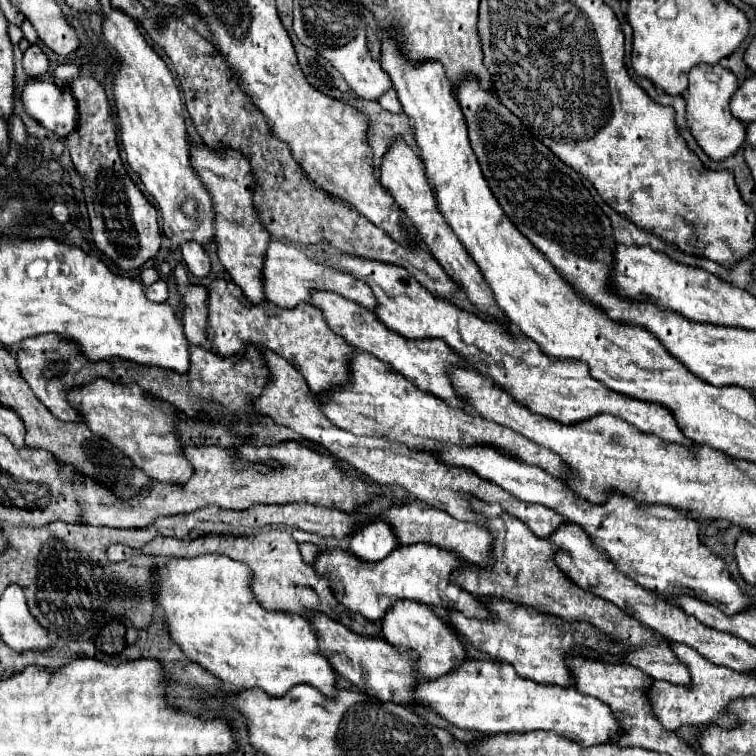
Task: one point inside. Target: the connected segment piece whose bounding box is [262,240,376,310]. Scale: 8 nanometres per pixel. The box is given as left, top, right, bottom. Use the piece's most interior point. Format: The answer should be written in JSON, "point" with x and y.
{"point":[288,275]}

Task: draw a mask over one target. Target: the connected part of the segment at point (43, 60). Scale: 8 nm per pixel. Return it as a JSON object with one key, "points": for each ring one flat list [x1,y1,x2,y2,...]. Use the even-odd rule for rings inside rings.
{"points":[[30,46,26,52,24,52,24,58,22,58,22,66,26,70,26,74,30,78,38,78,42,76,46,70,48,70,48,58,46,54,38,48,38,46]]}

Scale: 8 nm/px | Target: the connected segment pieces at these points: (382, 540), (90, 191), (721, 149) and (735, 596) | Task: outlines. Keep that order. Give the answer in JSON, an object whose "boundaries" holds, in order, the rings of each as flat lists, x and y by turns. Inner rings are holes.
{"boundaries":[[[370,520,360,526,360,530,356,530,350,540,350,552,366,562,378,562,386,558,396,546,396,534,392,534,388,522]],[[90,78,90,82,72,82,70,92,78,104,78,126,62,140,82,178,94,244,120,268,138,268,154,258,160,248,162,232,158,212,122,166,116,144,116,124,110,116,104,87]],[[700,64,696,68,692,68,690,72,690,86,688,86,688,94,686,94,686,106,688,106,688,126,690,132,694,134,696,142,700,144,700,148,712,158,712,160,726,160,730,158,746,140,746,124,740,122,738,118,732,116,728,102,732,98,732,94,738,88,738,80,736,76,720,66,720,64]],[[442,446,432,454,440,454,440,458,448,458,448,462,476,470,480,478,496,482,496,486,508,490,522,502,542,504,562,514,566,520,580,524,594,546,608,554,610,562,622,574,648,590,658,590,658,594,664,596,688,594,718,606,724,614,736,614,752,606,750,598,730,578,724,560,700,542,696,518,684,512,668,506,636,506,632,498,620,498,620,494,610,494,604,504,590,504,566,490,560,478,552,478,552,474,540,470,540,466,522,466,516,458,496,454,496,450,488,450,488,446]]]}

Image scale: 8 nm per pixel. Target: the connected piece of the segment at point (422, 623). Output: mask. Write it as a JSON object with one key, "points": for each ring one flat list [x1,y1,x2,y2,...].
{"points":[[398,600,386,610,380,626,388,642,394,642,394,646,402,650,412,648,418,652,416,672,420,674,420,678,428,678,428,680,440,678,442,674,450,672,452,668,458,666,458,662,466,658,462,640,452,630,448,630,448,626,444,626,444,622,426,604,412,600]]}

